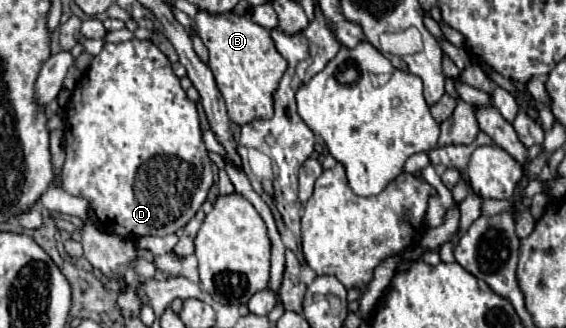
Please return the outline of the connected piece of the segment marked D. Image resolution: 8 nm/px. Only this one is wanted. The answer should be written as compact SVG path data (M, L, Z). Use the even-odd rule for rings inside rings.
M152 41L104 43L104 49L92 59L66 105L64 137L66 163L62 167L62 187L70 195L86 197L100 223L120 237L162 237L180 231L196 215L212 187L212 161L202 141L196 105L188 103L170 61Z

